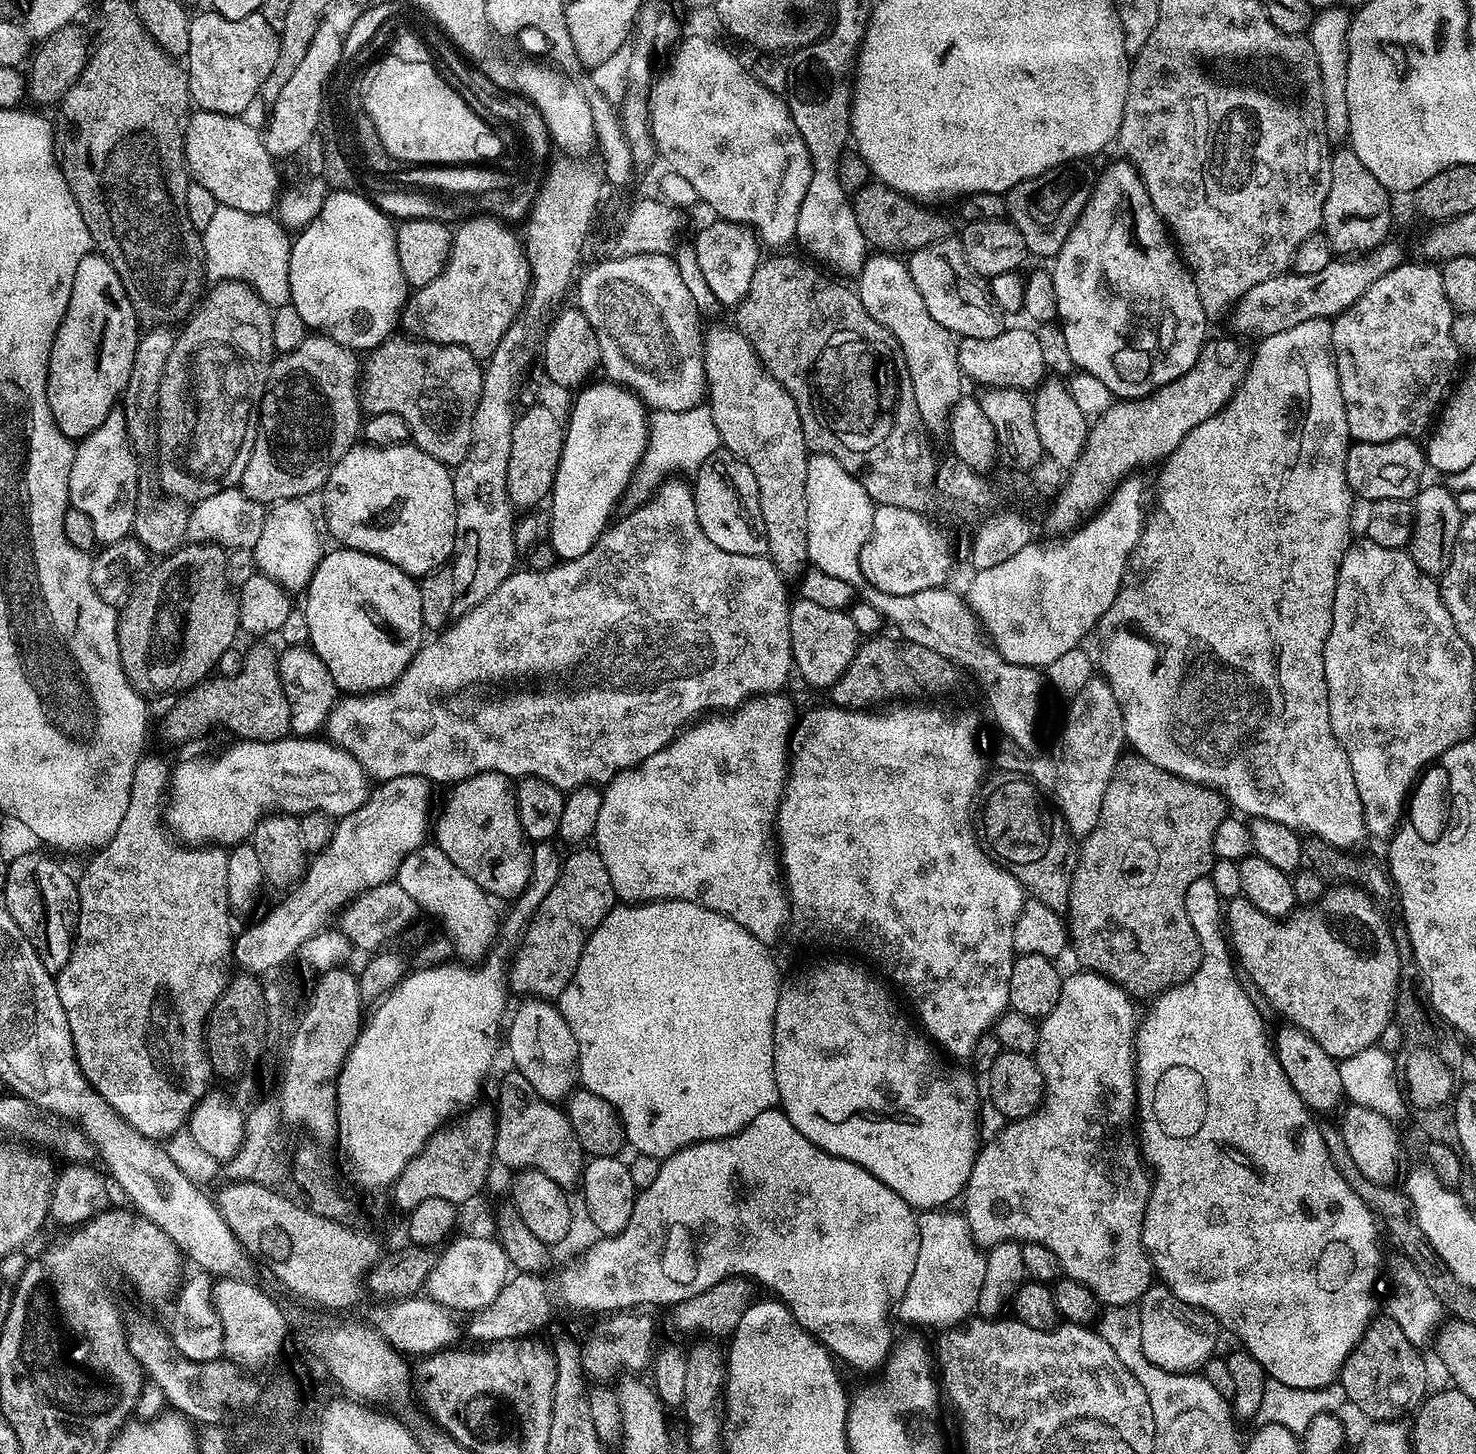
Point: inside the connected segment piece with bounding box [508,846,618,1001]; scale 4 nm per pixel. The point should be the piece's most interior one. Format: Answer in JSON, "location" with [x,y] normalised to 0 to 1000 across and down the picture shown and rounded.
{"location":[368,664]}

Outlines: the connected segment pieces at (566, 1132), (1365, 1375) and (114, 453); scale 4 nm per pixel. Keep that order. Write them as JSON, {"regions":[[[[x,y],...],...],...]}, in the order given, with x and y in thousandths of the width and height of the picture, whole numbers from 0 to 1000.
{"regions":[[[[345,736],[339,743],[339,749],[336,751],[336,759],[335,759],[336,765],[336,794],[335,797],[339,798],[346,805],[354,805],[361,803],[370,810],[375,810],[383,817],[387,818],[387,814],[392,815],[396,808],[396,801],[397,800],[397,794],[389,780],[389,777],[385,771],[385,765],[381,761],[377,761],[373,757],[369,757],[363,752],[362,747],[354,741],[354,739],[349,736]]],[[[942,906],[931,908],[924,916],[921,926],[912,934],[907,947],[907,950],[912,955],[913,966],[919,968],[924,974],[932,974],[930,975],[942,975],[940,973],[947,970],[948,968],[959,969],[968,957],[967,941],[962,932],[963,932],[963,928],[958,926],[955,920],[950,917],[950,912],[947,912],[947,909],[944,909]]],[[[81,279],[76,281],[75,285],[72,285],[72,290],[69,290],[66,296],[64,296],[51,305],[50,318],[47,320],[46,327],[46,345],[48,349],[52,349],[61,356],[66,375],[77,374],[81,371],[86,371],[90,368],[89,362],[96,341],[95,322],[92,320],[92,314],[89,312],[89,307],[91,305],[87,299],[87,291],[84,287],[84,281]]]]}

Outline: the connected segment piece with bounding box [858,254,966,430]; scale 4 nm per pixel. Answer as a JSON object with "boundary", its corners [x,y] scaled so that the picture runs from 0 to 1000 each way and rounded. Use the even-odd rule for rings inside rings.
{"boundary":[[[607,175],[591,175],[586,178],[581,191],[584,210],[587,210],[589,219],[603,227],[610,237],[617,257],[617,265],[619,265],[619,276],[622,276],[626,292],[630,296],[639,295],[645,279],[650,276],[654,265],[650,254],[648,235],[646,228],[633,221],[630,213],[627,213],[627,208],[625,208],[625,202],[622,202],[622,197],[619,197],[619,191],[617,191],[614,181]]]}

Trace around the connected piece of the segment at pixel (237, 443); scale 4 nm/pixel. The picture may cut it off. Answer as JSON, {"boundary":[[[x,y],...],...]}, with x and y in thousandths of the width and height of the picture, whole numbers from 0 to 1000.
{"boundary":[[[160,193],[146,194],[143,197],[141,204],[140,201],[127,219],[127,224],[117,235],[106,278],[108,282],[108,330],[117,342],[126,345],[142,343],[142,340],[161,335],[165,331],[169,309],[172,309],[172,290],[187,242],[185,213],[178,208],[176,203]]]}

